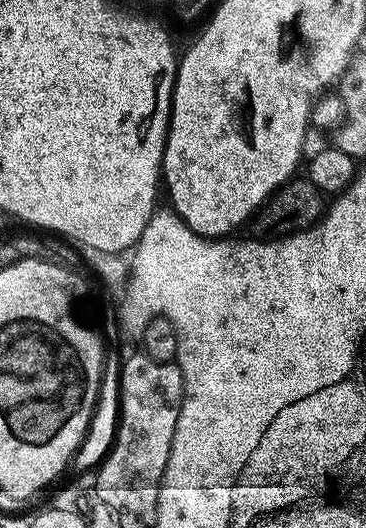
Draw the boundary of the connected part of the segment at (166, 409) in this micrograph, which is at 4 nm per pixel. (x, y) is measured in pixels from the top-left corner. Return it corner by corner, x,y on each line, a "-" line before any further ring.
138,351
131,358
122,362
122,373
119,376
119,414
117,436
114,438
110,453
115,457
123,457
131,471
137,474
152,474
163,464
169,463
169,445
173,447
173,431
177,431
177,415
183,402
183,375
178,364
155,361
145,351

